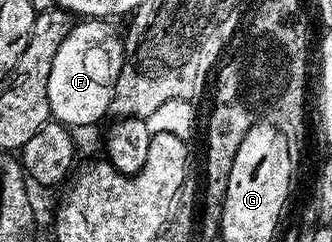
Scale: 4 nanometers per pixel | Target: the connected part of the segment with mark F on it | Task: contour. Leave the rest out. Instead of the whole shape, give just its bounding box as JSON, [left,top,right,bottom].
[47,20,125,128]

